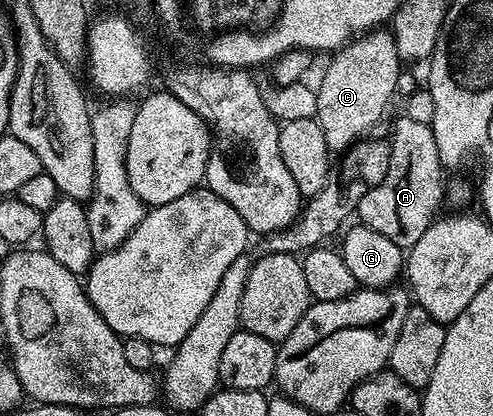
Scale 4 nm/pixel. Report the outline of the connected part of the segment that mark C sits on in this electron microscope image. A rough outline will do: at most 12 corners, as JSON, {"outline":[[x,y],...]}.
{"outline":[[387,30],[328,60],[315,119],[343,154],[386,114],[401,61]]}

